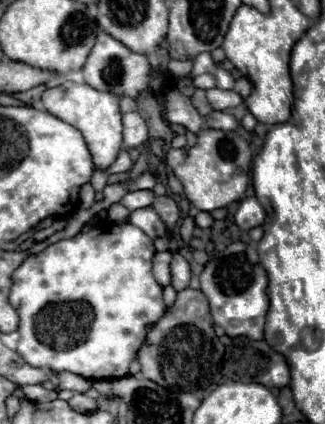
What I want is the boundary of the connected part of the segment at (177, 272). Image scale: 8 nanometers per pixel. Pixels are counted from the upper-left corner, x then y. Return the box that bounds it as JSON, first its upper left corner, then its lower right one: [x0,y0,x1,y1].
[172,252,190,290]

